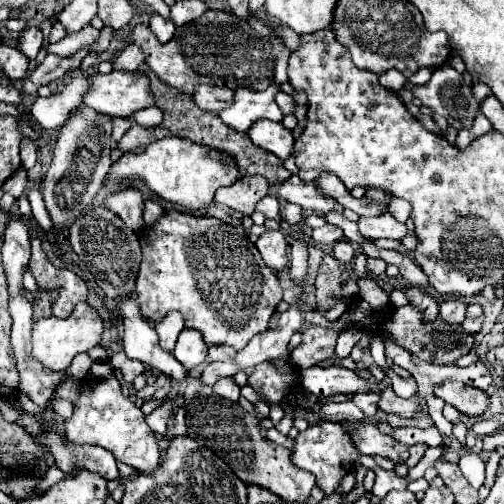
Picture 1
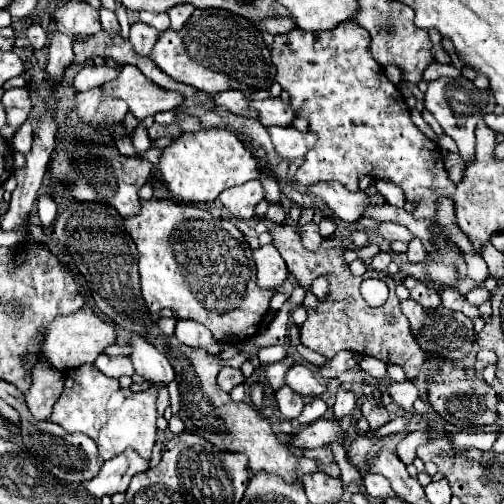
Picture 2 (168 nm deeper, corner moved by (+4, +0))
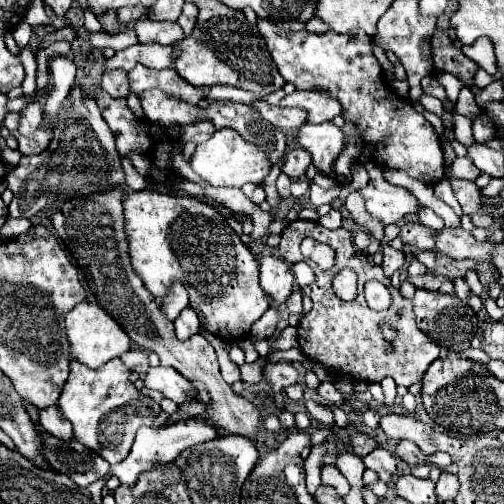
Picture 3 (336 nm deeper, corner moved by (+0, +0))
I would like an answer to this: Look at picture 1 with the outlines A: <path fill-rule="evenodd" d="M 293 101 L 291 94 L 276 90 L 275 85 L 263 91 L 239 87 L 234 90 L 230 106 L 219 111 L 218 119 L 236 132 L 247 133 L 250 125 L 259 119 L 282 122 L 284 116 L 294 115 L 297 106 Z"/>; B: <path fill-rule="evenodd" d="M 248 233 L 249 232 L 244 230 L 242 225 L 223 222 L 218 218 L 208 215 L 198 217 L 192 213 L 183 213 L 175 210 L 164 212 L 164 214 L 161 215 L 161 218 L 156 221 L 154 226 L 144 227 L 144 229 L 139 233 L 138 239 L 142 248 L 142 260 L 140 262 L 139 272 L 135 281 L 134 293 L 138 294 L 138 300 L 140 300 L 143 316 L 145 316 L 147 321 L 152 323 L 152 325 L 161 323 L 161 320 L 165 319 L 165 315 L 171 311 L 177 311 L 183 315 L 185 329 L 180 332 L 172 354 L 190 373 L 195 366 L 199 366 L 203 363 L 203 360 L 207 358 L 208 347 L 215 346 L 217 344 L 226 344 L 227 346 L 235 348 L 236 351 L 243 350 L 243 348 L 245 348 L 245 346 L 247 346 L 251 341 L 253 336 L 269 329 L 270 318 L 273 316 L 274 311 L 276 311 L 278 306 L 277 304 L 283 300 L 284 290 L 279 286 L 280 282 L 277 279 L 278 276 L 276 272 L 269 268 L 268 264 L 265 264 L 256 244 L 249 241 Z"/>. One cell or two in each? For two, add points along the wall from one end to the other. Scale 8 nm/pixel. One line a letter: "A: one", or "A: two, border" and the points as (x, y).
A: two, border (275, 89), (273, 93), (274, 101), (284, 115)
B: two, border (185, 328), (196, 330), (208, 346)

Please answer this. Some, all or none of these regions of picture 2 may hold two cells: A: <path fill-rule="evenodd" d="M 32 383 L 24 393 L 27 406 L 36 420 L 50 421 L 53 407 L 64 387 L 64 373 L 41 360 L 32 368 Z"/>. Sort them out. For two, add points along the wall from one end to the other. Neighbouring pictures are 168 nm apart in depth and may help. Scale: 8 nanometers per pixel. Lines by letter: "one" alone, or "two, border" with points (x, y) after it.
A: one

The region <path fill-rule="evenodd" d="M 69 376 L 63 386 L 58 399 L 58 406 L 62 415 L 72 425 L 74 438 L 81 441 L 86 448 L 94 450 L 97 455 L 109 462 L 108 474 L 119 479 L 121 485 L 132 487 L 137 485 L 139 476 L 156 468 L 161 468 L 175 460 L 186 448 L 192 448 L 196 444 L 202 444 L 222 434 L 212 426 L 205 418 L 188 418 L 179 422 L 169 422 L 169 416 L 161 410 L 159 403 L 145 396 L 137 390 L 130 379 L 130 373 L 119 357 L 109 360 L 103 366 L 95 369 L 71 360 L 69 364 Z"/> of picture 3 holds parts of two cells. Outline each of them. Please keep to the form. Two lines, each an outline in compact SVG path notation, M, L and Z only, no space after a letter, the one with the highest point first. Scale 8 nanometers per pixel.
M119 357L95 369L71 360L69 376L58 399L62 415L72 425L74 438L94 450L110 465L123 461L141 427L161 428L169 416L159 403L137 390Z
M188 418L179 422L165 423L161 428L141 427L129 454L123 461L110 465L108 474L119 479L121 485L132 487L137 485L139 476L144 472L149 472L156 468L161 468L175 460L177 456L184 452L186 448L192 448L196 444L202 444L214 438L221 437L222 434L212 426L205 418Z

